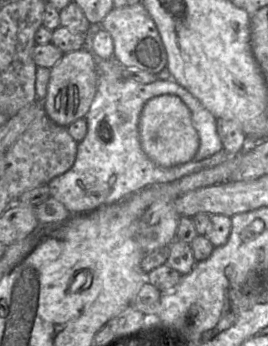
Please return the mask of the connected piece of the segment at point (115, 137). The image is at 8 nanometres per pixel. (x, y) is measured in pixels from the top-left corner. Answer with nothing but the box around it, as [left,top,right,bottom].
[47,66,232,214]

